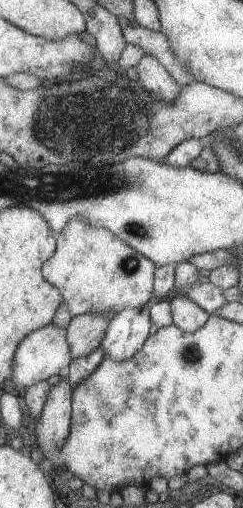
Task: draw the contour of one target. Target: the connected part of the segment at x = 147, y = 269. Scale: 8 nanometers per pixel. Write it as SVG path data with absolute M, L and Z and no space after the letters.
M73 218L58 232L57 245L54 254L42 266L42 275L53 287L62 293L62 303L67 303L67 309L72 316L83 313L108 313L117 309L137 308L145 305L151 295L151 281L153 281L153 262L140 255L134 248L129 247L118 236L105 228L96 228L85 219Z

